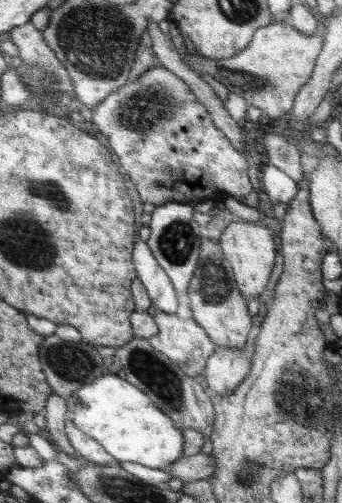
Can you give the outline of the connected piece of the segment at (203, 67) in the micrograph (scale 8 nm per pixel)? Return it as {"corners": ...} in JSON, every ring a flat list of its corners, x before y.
{"corners":[[277,24,266,25,259,28,252,41,237,52,235,56,228,58,210,58,199,53,186,53,184,63,193,69,202,77,203,73,211,75,214,81,218,81,231,94,239,95,250,106,261,109,269,115,269,118,276,119,278,122,283,121,283,116,292,109,297,93,301,91,301,87,310,80,312,69,319,53,323,49,324,38,321,34,305,34,301,33,293,25]]}

